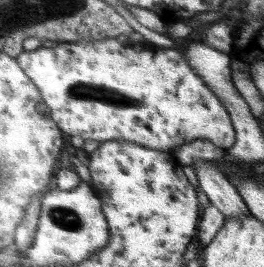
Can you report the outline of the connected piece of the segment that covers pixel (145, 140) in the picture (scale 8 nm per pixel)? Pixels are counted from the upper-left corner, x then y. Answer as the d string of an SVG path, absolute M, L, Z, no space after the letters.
M116 38L96 41L77 41L58 47L42 47L25 51L16 56L22 63L22 71L34 79L41 96L50 108L50 117L68 135L78 135L84 141L131 141L158 151L173 153L179 145L187 145L195 139L208 139L216 147L227 150L236 142L236 128L230 111L190 67L180 47L145 49L136 51L123 45Z

